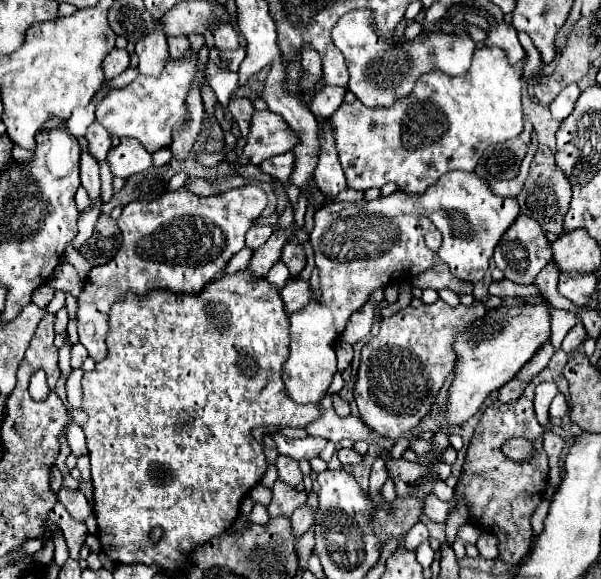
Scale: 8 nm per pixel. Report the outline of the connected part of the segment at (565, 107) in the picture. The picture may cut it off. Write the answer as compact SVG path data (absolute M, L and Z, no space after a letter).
M576 83L568 85L566 89L562 89L560 95L550 103L550 113L552 113L552 117L554 117L556 121L564 121L564 119L572 113L574 103L576 103L578 97L580 97L580 89L578 89Z

